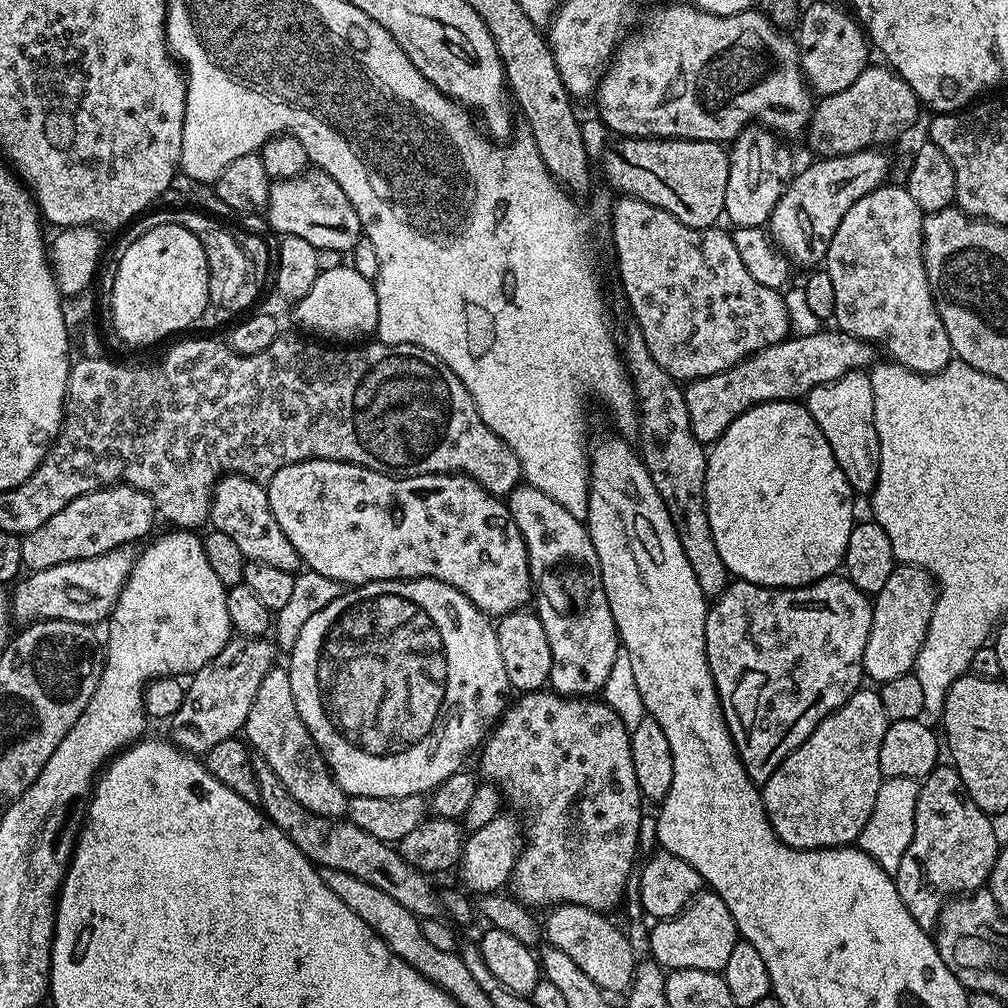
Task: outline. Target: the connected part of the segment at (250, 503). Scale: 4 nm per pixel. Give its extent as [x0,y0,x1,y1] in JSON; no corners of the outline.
[210,474,302,574]

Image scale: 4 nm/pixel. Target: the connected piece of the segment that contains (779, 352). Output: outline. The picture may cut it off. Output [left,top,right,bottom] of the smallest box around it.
[685,330,875,445]

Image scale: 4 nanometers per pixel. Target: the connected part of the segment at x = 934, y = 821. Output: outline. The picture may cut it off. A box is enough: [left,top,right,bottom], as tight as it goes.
[894,766,1002,930]

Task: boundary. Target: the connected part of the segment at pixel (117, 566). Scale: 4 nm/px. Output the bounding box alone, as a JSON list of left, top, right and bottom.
[11,547,137,626]

